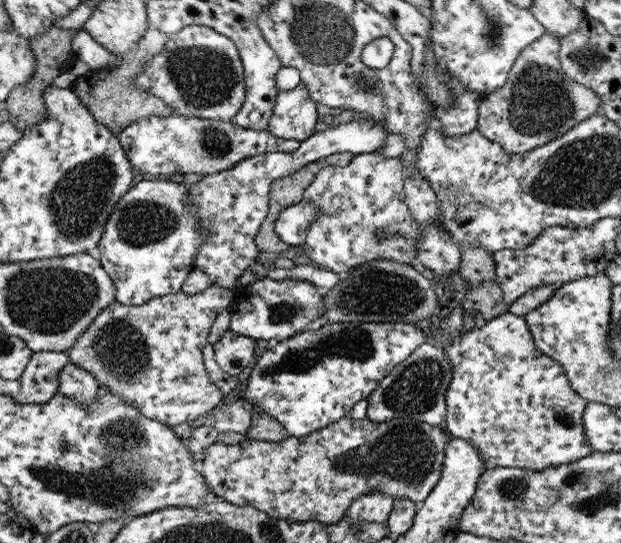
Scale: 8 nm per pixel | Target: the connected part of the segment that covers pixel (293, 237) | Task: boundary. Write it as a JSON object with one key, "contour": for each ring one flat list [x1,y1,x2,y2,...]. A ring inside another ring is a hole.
{"contour":[[304,200,283,209,274,223,275,233,279,239,289,246,301,246,311,224,321,216,317,206,308,204]]}

